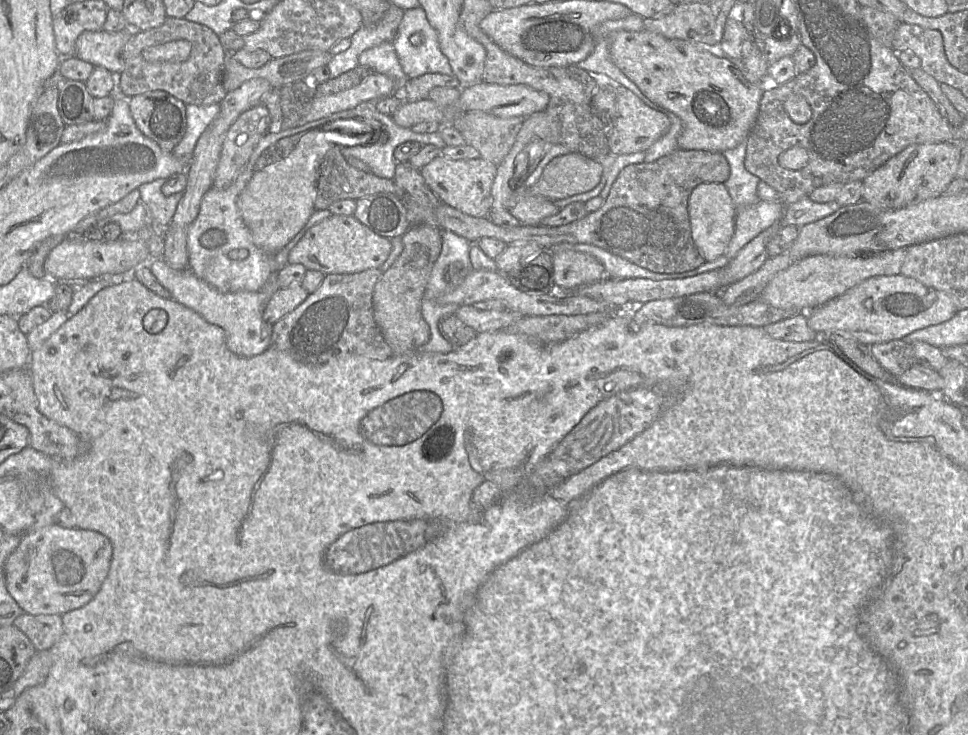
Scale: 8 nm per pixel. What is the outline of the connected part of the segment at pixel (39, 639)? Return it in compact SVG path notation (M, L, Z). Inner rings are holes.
M23 613L13 625L22 631L33 643L36 651L51 649L63 634L63 622L60 615L30 615Z

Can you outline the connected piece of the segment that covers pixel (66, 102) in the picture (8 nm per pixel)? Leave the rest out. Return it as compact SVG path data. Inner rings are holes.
M62 79L59 89L58 111L66 126L93 121L93 99L85 82Z

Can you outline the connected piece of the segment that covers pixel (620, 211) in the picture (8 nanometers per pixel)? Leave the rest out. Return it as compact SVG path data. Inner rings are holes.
M680 150L666 155L651 163L639 163L626 166L619 173L604 204L596 211L588 213L582 219L562 226L524 225L502 227L488 218L474 217L463 213L445 203L436 208L439 227L450 230L468 239L472 244L483 237L496 238L505 244L515 241L537 243L543 250L550 250L560 243L584 243L598 246L632 263L656 273L681 273L694 270L706 262L692 238L689 198L692 191L702 183L725 183L730 175L730 165L720 152L704 150Z

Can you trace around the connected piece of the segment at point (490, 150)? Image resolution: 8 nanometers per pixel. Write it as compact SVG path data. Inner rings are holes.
M468 111L460 114L451 125L461 133L466 145L474 147L481 158L498 166L512 149L523 121L521 117L499 118L482 111Z

